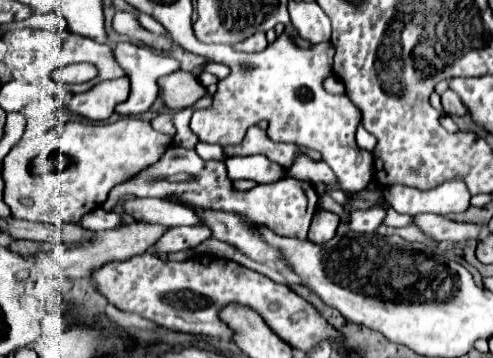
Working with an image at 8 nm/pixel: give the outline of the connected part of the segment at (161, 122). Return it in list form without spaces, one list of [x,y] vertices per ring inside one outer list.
[[[163,112],[163,114],[159,114],[157,118],[153,118],[151,120],[151,126],[157,130],[157,132],[163,132],[163,134],[167,134],[167,136],[175,136],[175,126],[173,126],[173,122],[171,122],[171,114],[167,114],[167,112]]]

